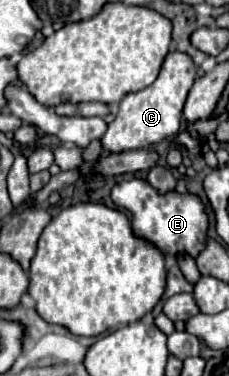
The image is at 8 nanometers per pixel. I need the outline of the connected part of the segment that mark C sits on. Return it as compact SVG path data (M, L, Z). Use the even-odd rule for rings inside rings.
M179 50L169 52L157 80L151 86L135 94L127 94L121 100L117 118L109 124L109 130L101 138L103 150L125 152L125 150L135 150L135 148L149 148L155 142L175 136L181 128L181 110L195 82L195 72L197 68L195 68L193 58L189 58L189 54L181 54Z

